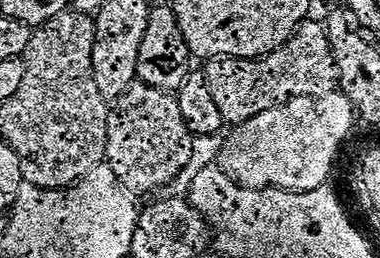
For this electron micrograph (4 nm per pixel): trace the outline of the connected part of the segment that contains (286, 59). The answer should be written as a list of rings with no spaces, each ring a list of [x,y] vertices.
[[[307,21],[299,25],[298,30],[287,43],[276,49],[271,55],[263,55],[260,59],[211,59],[205,64],[208,89],[212,89],[212,98],[222,114],[222,122],[226,125],[241,125],[252,121],[252,117],[260,117],[260,113],[268,113],[268,109],[276,109],[293,99],[321,95],[333,95],[339,90],[338,66],[332,53],[332,45],[326,36],[326,28],[321,22]]]

